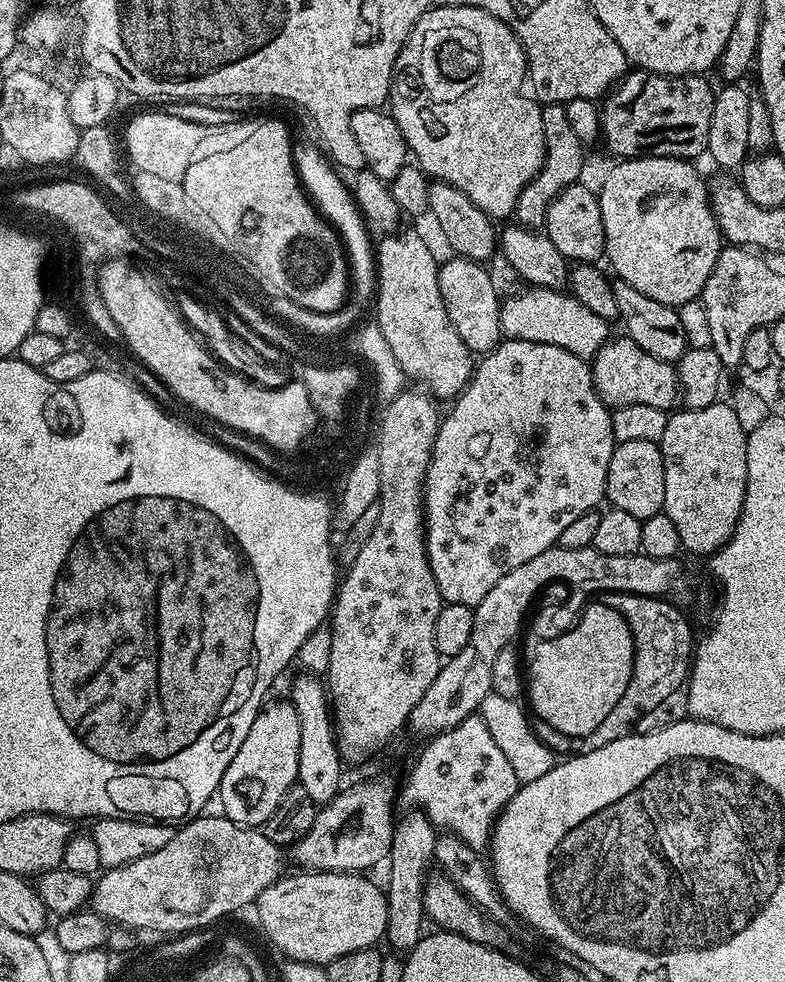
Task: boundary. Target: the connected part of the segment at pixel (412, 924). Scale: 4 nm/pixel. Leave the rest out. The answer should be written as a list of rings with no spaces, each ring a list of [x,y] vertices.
[[[409,812],[402,824],[397,823],[392,829],[392,848],[386,859],[388,868],[388,930],[386,944],[396,954],[407,954],[425,935],[426,913],[424,910],[424,885],[429,875],[428,863],[433,863],[435,842],[438,835],[436,825],[432,824],[423,812]]]

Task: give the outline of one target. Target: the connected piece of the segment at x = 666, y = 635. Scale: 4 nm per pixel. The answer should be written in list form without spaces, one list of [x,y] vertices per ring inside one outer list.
[[[691,623],[629,624],[629,626],[636,648],[630,683],[614,709],[606,714],[605,721],[586,738],[584,753],[600,750],[622,737],[631,735],[641,713],[658,706],[658,703],[672,694],[676,688],[684,688],[689,679],[688,667],[694,659],[694,639],[692,640],[694,628]]]

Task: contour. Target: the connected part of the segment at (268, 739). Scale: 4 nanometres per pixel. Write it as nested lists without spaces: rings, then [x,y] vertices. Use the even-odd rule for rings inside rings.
[[[291,699],[276,700],[265,703],[254,718],[254,726],[250,726],[250,734],[246,734],[246,742],[238,746],[238,754],[234,754],[234,762],[226,766],[226,774],[222,774],[222,782],[218,793],[218,804],[222,807],[223,815],[236,824],[245,826],[263,826],[268,819],[278,810],[278,802],[297,783],[298,774],[298,710],[294,710]]]

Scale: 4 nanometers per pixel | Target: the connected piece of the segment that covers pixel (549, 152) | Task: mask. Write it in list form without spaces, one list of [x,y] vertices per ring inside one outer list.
[[[544,104],[540,109],[542,126],[544,127],[544,164],[536,177],[518,194],[518,202],[514,213],[517,225],[533,230],[544,227],[544,219],[550,210],[550,202],[566,190],[566,186],[577,183],[581,179],[580,171],[584,168],[585,145],[580,143],[578,134],[570,126],[570,118],[566,118],[566,107],[562,104]]]

